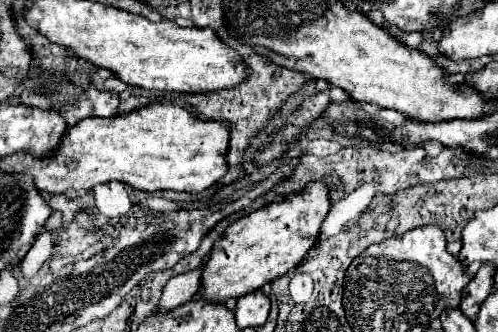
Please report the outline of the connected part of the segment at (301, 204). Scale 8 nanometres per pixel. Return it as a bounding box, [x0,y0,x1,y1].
[198,181,332,303]

